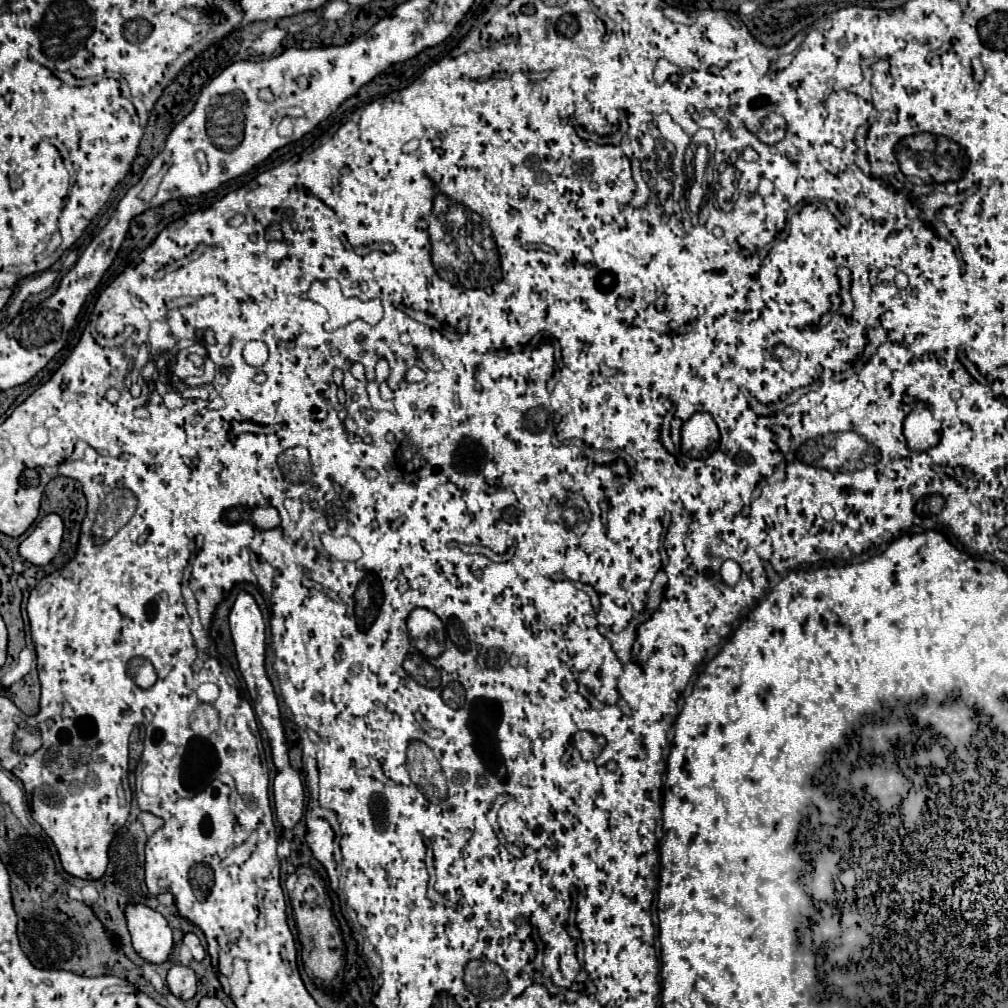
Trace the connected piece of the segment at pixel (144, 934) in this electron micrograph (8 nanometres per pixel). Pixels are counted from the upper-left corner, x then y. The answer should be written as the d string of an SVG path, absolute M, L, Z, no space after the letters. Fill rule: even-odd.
M142 903L126 905L126 923L136 953L150 963L164 963L172 949L172 929L168 921Z

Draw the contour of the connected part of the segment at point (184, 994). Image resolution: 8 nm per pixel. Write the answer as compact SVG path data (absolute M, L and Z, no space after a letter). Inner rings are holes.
M172 965L168 975L166 975L166 983L168 983L168 991L178 997L178 999L190 999L196 993L196 975L190 967L184 965Z

